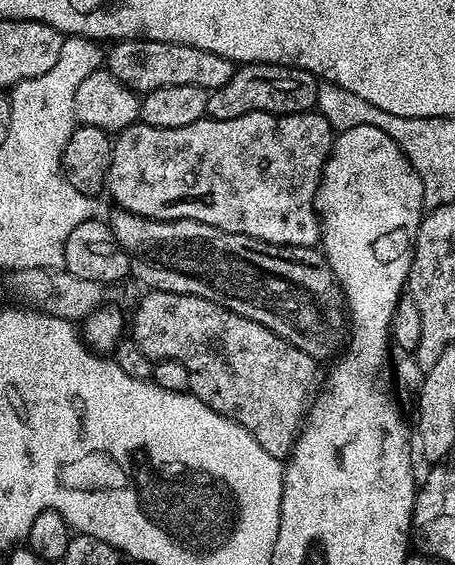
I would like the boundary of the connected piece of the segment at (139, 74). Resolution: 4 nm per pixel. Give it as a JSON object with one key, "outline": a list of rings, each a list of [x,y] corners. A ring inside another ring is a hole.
{"outline":[[[124,38],[116,41],[112,50],[105,54],[106,69],[111,71],[121,84],[125,84],[136,94],[142,96],[157,88],[165,88],[169,84],[193,84],[208,92],[221,88],[221,84],[229,81],[229,76],[237,68],[236,63],[227,58],[217,56],[213,52],[205,52],[201,48],[193,48],[176,42],[149,42],[145,38]]]}

